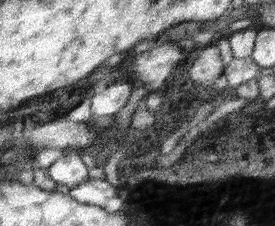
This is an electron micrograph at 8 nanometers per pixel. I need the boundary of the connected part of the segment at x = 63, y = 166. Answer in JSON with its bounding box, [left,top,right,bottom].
[48,151,91,189]

